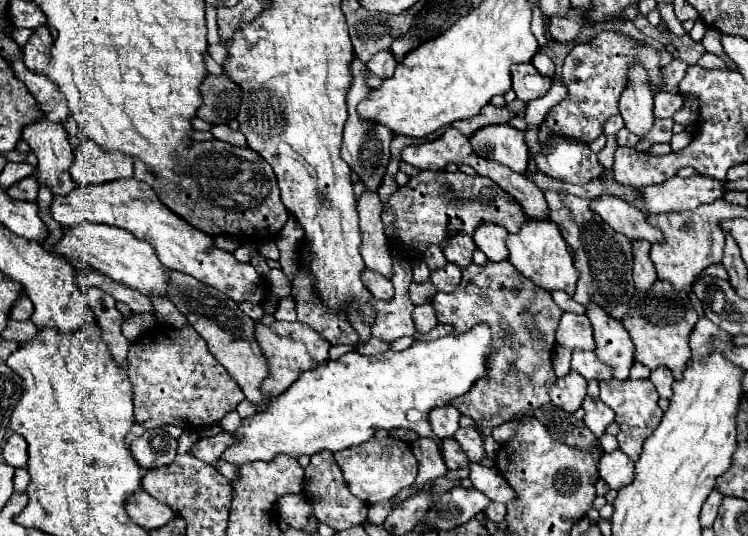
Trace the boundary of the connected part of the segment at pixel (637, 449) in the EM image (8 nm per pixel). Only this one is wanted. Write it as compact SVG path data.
M609 379L609 381L601 381L601 399L615 411L615 423L619 425L619 449L631 457L631 461L637 461L639 453L641 453L641 445L643 441L655 431L655 427L659 425L663 411L657 405L657 391L653 387L653 383L649 379L625 379L625 381L617 381L617 379Z

